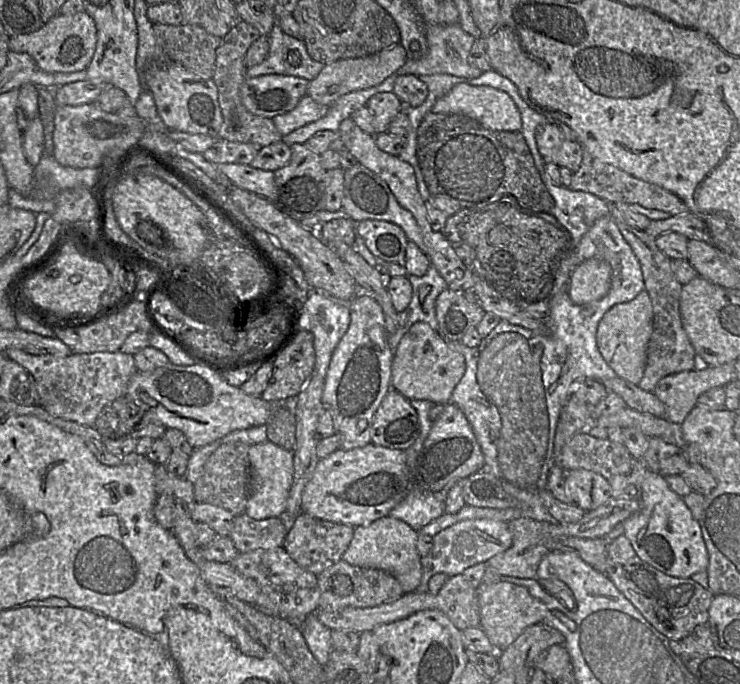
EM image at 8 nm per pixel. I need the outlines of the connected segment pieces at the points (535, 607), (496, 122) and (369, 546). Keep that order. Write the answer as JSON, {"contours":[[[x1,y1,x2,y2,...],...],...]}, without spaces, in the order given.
{"contours":[[[482,583,477,589,481,628,497,652,506,650,530,626,543,623,545,606,529,591,512,583]],[[460,83,439,98,431,109,435,114,454,114,468,117,486,129,493,131,520,132,521,115,511,97,500,90,486,86]],[[385,516,367,526,355,527,353,538,341,560,353,566,388,572,399,581,404,593,410,593,418,589,422,578,418,536,419,533,406,522]]]}

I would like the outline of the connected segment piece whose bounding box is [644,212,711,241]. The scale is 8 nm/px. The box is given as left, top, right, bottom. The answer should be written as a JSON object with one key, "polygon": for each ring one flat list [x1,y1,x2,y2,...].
{"polygon":[[692,212,672,215,666,219,651,220,644,231,654,237,667,232,675,232,686,236,688,239,711,241,711,235,704,221]]}

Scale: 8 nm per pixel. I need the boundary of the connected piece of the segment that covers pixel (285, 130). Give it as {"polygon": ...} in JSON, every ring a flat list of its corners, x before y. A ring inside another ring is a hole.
{"polygon":[[303,96,294,109,272,118,281,136,288,135,294,130,317,121,328,111,329,106,316,103,311,97]]}

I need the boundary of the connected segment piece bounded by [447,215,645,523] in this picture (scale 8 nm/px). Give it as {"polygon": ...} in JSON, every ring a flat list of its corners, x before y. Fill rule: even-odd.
{"polygon":[[610,215,596,220,581,240,574,245,573,252,578,258,579,265,585,260,597,258,605,260,611,266,611,286,602,299,585,305,577,305,571,301,568,291,552,295,548,299,549,315,545,320,548,333,501,321,489,335,483,338,478,347,469,348,460,341,447,340,449,348,462,354,466,363,465,374,453,390,450,403,455,404,469,421,482,449,487,465,486,471,495,476,503,489,517,502,516,507,505,509,465,505,457,512,456,523,475,519,491,519,508,523,518,518,531,518,552,523,551,514,543,505,540,493,546,490,549,472,555,466,554,438,562,408,571,395,571,385,585,378,600,381,618,377,598,349,597,328,610,308,618,303,633,300,645,290,640,263]]}

